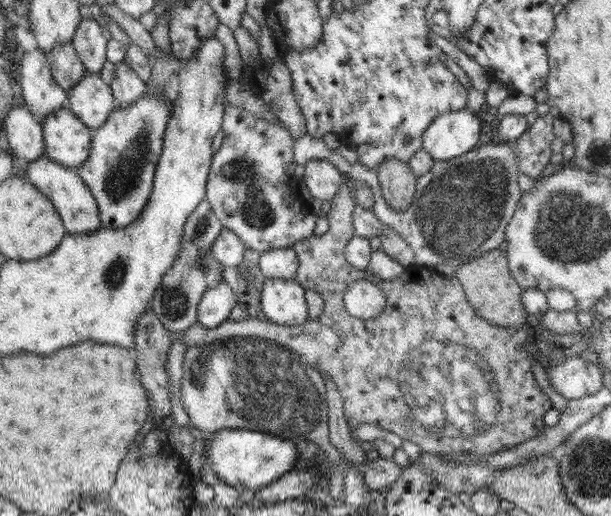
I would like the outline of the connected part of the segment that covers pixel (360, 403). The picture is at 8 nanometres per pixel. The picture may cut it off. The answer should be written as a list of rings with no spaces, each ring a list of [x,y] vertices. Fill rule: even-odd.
[[[343,173],[342,181],[339,186],[339,192],[337,192],[335,198],[331,200],[332,205],[330,206],[330,211],[327,214],[329,220],[329,231],[327,231],[325,235],[313,236],[303,241],[297,241],[297,243],[292,246],[292,248],[296,251],[299,263],[297,276],[295,278],[296,281],[305,288],[317,291],[317,293],[319,293],[319,295],[321,295],[324,299],[324,308],[322,314],[318,318],[312,319],[309,317],[307,321],[293,326],[281,324],[277,325],[276,323],[268,322],[267,320],[257,321],[257,319],[245,319],[245,321],[237,321],[237,323],[235,323],[235,320],[227,319],[227,321],[223,322],[217,329],[209,329],[204,327],[204,325],[201,325],[199,322],[195,322],[185,332],[172,334],[173,341],[181,341],[181,343],[186,345],[186,349],[213,343],[216,341],[217,337],[223,338],[224,336],[259,337],[260,339],[275,341],[275,343],[278,342],[279,345],[283,345],[285,348],[289,348],[295,353],[299,353],[300,356],[303,356],[304,360],[307,361],[309,365],[312,365],[312,367],[315,368],[316,371],[324,377],[324,379],[329,378],[330,380],[333,380],[337,391],[342,397],[344,404],[344,416],[347,420],[350,431],[357,429],[357,426],[360,423],[371,423],[373,425],[377,425],[377,427],[380,427],[381,429],[392,431],[402,440],[407,439],[407,441],[416,443],[422,449],[422,452],[427,452],[431,455],[437,456],[446,455],[446,453],[460,453],[467,451],[468,453],[474,453],[476,456],[487,456],[492,453],[511,449],[515,445],[519,445],[520,443],[522,444],[528,439],[537,437],[547,428],[545,422],[543,422],[543,415],[545,415],[547,410],[552,407],[552,403],[549,396],[535,381],[532,370],[535,359],[527,350],[523,349],[523,346],[528,344],[526,333],[523,331],[523,328],[499,327],[498,325],[493,325],[491,322],[483,319],[476,313],[476,311],[471,307],[471,304],[467,301],[461,282],[459,282],[456,277],[440,274],[434,267],[430,268],[413,263],[413,265],[409,265],[409,267],[405,268],[403,273],[395,277],[395,279],[381,280],[371,275],[371,273],[367,270],[359,270],[353,267],[353,265],[349,265],[345,259],[345,255],[343,255],[344,249],[347,246],[347,243],[351,240],[351,237],[357,233],[354,230],[352,223],[353,211],[356,205],[354,201],[353,188],[349,186],[351,180],[351,177]],[[361,279],[371,281],[377,285],[377,287],[380,287],[386,297],[386,306],[383,308],[383,311],[377,315],[377,317],[372,317],[371,319],[354,318],[352,315],[349,315],[349,312],[345,309],[344,291],[346,290],[346,287],[355,281],[361,281]]]

